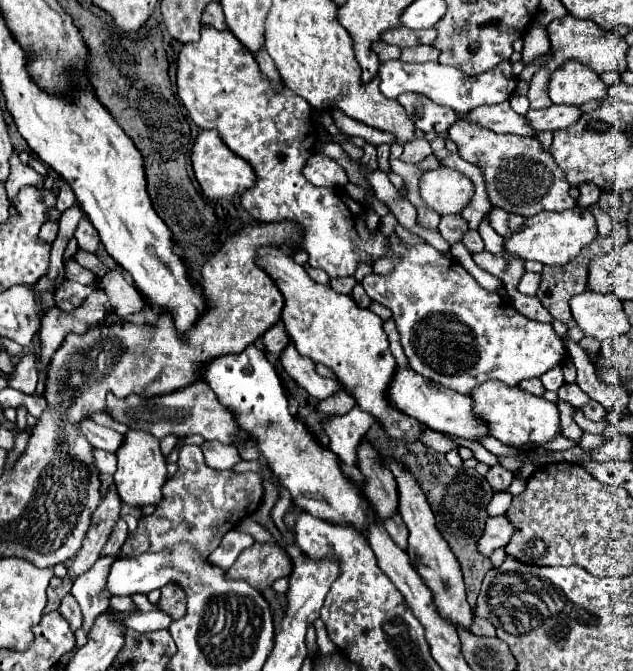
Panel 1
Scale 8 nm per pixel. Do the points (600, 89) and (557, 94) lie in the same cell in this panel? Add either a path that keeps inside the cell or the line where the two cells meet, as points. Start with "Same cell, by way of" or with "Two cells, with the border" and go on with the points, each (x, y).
Same cell, by way of (578, 92)

